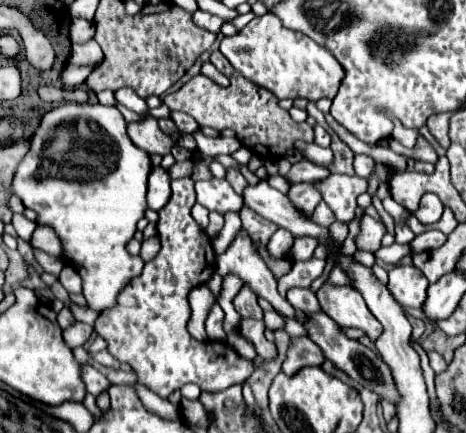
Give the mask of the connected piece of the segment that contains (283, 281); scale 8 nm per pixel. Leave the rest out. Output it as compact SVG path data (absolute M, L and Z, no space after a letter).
M310 258L306 262L294 262L292 270L286 276L282 276L277 282L280 295L285 297L286 292L290 288L296 288L296 286L308 288L318 276L322 276L324 266L326 266L326 262L318 260L318 258Z

